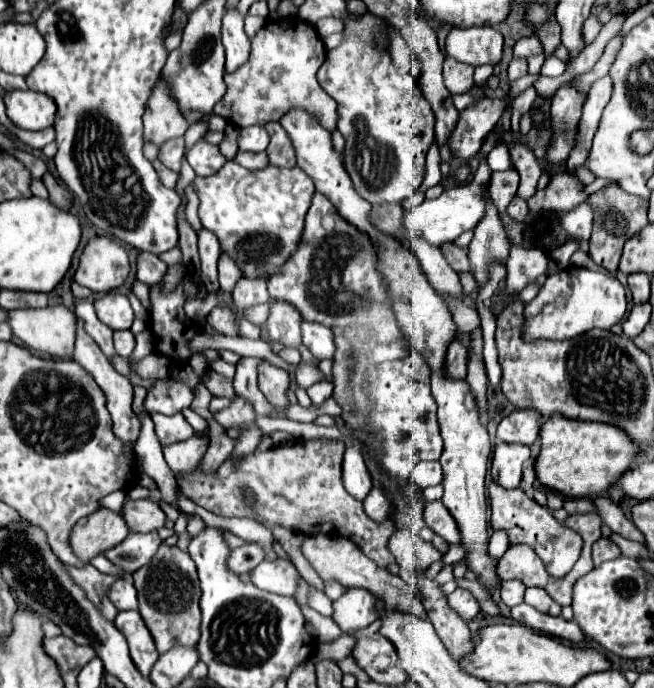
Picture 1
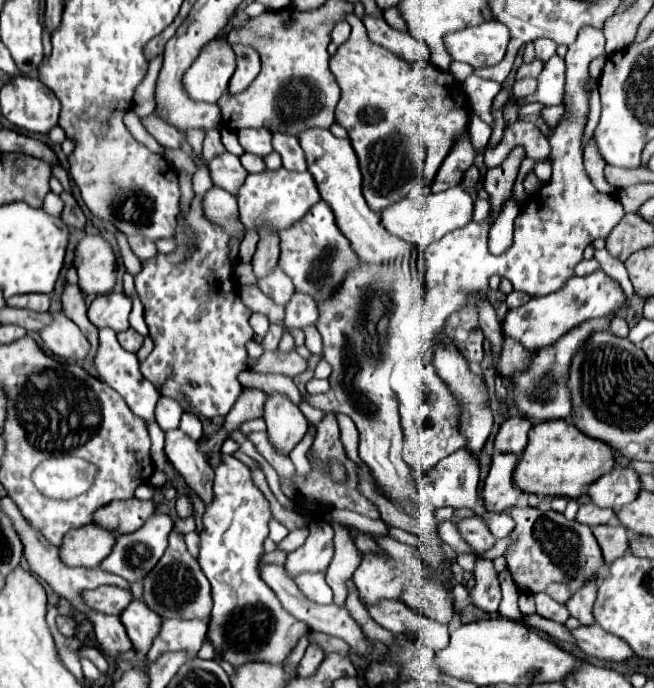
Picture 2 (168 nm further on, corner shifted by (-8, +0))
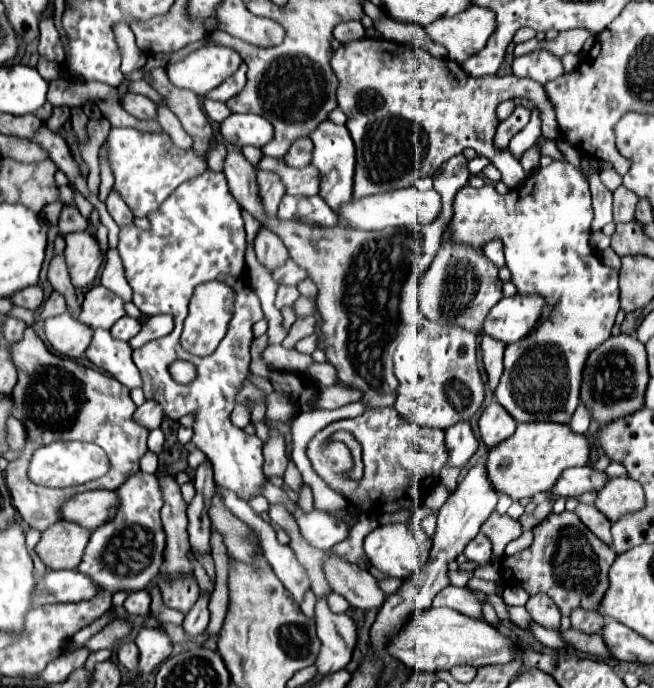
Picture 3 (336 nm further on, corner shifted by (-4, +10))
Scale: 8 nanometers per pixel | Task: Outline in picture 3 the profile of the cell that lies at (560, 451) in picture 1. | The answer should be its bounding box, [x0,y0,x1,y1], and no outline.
[486,422,590,500]

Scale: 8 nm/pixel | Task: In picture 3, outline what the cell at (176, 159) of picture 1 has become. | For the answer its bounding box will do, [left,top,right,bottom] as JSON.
[122,92,158,120]

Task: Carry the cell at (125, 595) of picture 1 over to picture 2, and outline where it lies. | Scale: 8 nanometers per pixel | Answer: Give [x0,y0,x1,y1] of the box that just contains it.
[82,586,132,614]

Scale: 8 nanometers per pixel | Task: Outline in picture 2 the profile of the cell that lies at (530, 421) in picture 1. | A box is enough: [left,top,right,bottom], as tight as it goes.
[494,416,532,454]

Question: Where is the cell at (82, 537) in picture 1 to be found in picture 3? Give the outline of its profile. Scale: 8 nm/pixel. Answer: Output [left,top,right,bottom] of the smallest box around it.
[36,520,92,570]

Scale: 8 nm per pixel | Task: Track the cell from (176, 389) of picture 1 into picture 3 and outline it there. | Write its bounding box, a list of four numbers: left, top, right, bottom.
[134,400,164,430]

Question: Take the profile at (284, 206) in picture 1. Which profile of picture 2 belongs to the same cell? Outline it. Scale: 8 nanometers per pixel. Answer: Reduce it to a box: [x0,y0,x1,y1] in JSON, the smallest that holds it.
[236,168,320,230]

